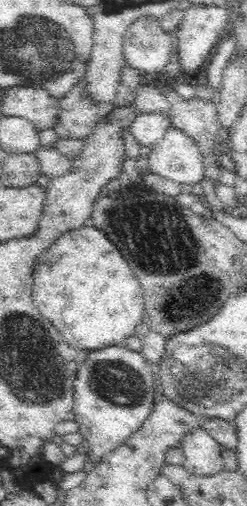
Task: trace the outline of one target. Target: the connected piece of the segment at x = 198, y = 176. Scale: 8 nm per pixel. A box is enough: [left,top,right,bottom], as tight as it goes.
[147,129,205,185]

